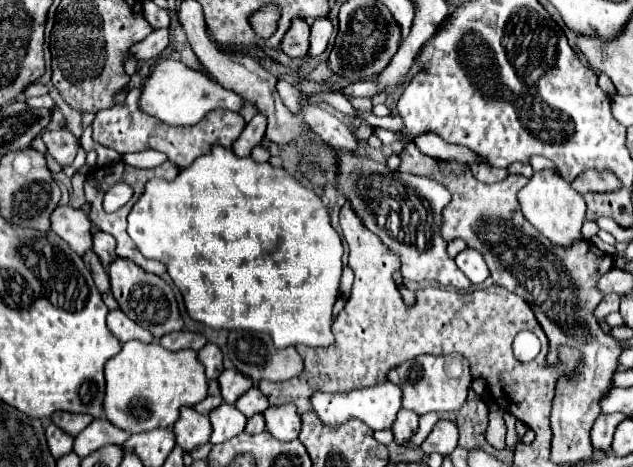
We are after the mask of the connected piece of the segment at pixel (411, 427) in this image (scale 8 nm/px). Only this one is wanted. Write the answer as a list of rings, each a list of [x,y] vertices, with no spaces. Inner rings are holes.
[[[400,409],[396,423],[392,425],[392,433],[394,433],[394,443],[398,445],[406,445],[410,443],[412,435],[418,431],[418,415],[414,411],[408,409]]]

